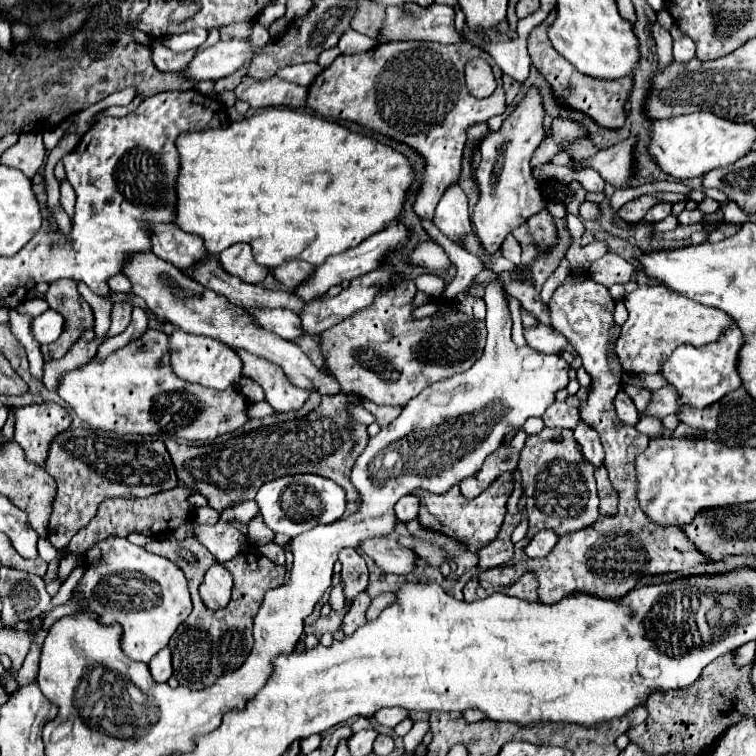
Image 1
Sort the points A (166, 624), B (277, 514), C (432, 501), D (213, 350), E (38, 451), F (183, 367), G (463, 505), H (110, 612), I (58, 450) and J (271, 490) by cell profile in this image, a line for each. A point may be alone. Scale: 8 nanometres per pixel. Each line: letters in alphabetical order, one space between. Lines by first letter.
A H
B J
C G
D F
E
I

